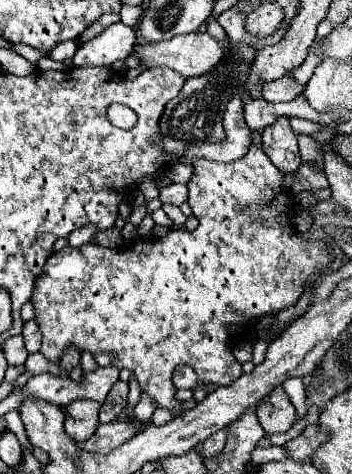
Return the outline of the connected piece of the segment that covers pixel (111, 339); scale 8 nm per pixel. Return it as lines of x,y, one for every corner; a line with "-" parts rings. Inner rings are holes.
252,131
252,145
250,145
248,153
242,159
232,161
232,163
216,163
216,161
208,161
208,159
200,157
200,159
194,159
192,161
192,167
194,167
194,173
192,173
192,177
188,181
188,204
192,208
193,215
199,222
198,227
194,231
170,229
162,239
160,237
148,237
146,241
134,241
130,247
116,247
116,249
112,249
112,247
100,247
96,243
86,243
84,245
84,251
82,249
74,249
74,247
66,247
64,251
54,251
50,255
50,259
46,261
42,275
36,277
36,281
34,281
34,293
32,293
32,305
34,305
34,311
36,311
34,321
38,323
40,333
44,335
40,353
48,361
58,363
62,359
62,355
70,347
76,347
80,353
88,351
92,355
112,353
112,365
116,369
128,369
138,379
138,385
140,385
142,393
148,395
150,399
154,399
154,403
160,409
172,411
174,417
182,417
182,413
186,411
184,405
182,405
182,401
176,399
176,391
178,389
172,383
172,373
174,373
176,367
180,367
180,365
192,367
202,383
214,383
218,387
232,385
244,373
242,371
242,365
232,355
232,337
230,337
232,325
248,323
254,317
276,315
282,309
288,309
288,307
296,305
298,299
304,293
306,281
312,275
320,273
324,267
328,267
334,261
334,257
330,253
330,247
332,247
330,241
324,241
324,239
308,241
302,235
298,235
296,229
292,227
292,219
290,219
292,197
288,193
284,193
286,173
278,171
278,167
272,165
272,161
266,157
266,153
262,151
262,143
260,143
260,133
258,131

